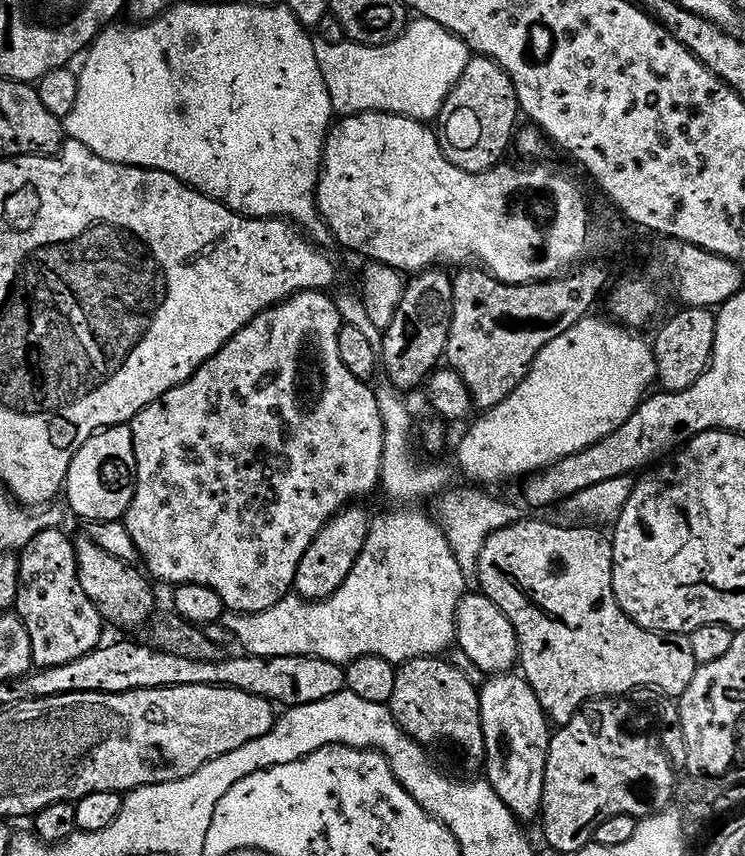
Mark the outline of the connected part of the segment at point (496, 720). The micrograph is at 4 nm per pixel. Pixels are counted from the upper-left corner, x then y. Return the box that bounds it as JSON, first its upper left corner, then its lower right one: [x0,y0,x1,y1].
[479,670,550,822]

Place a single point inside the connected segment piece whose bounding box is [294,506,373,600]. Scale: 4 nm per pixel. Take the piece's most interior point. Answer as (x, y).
(327, 564)

